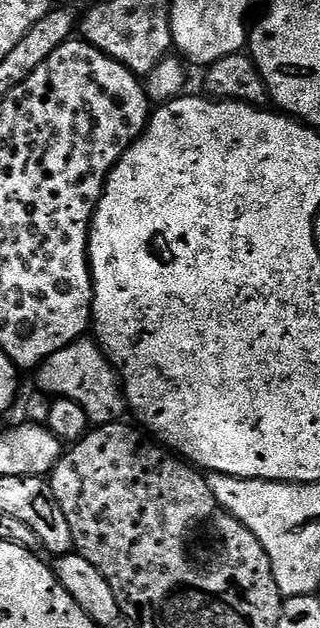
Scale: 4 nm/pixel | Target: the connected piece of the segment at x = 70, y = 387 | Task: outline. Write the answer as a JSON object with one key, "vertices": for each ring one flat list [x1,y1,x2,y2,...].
{"vertices":[[92,338,76,339,67,349,59,349,59,353,51,353,41,366,36,368,36,390,44,395,58,399,70,399,87,413,90,424,116,423,126,414,127,404,123,394,120,378,105,352]]}

